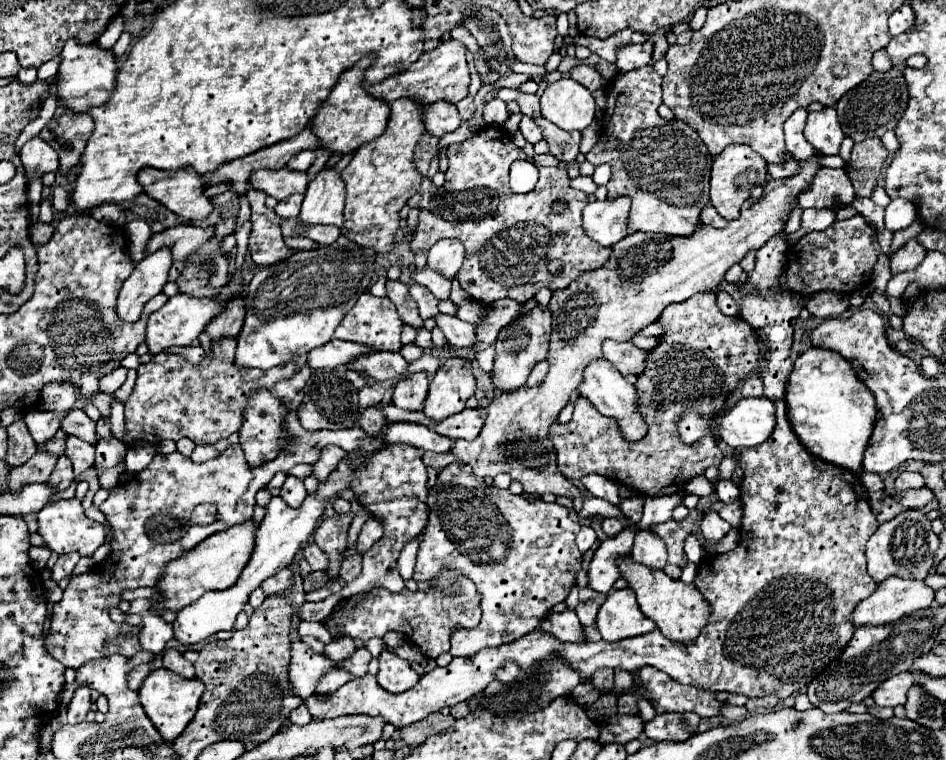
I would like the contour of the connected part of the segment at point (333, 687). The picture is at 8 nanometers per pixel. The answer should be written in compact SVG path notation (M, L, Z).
M332 668L328 670L320 680L318 680L318 686L316 686L316 694L320 696L328 696L328 694L334 694L340 686L344 686L346 682L352 680L352 674L344 668Z

